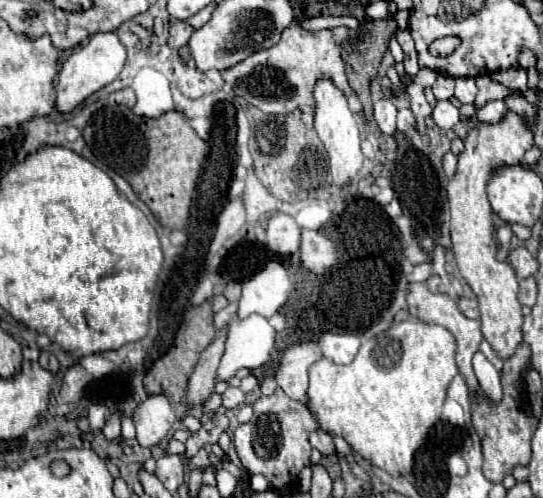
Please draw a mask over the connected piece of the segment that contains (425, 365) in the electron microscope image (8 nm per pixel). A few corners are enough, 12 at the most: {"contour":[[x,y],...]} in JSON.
{"contour":[[417,319],[309,367],[323,431],[391,475],[439,421],[457,341]]}

